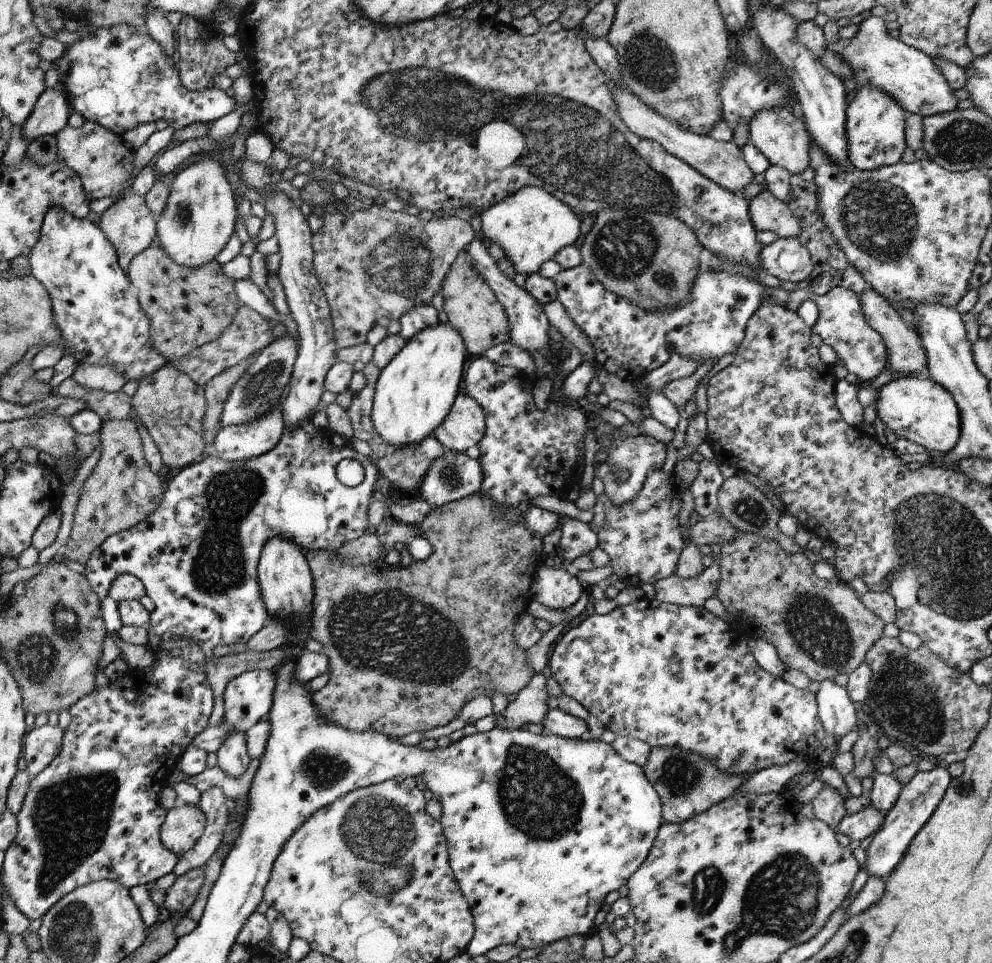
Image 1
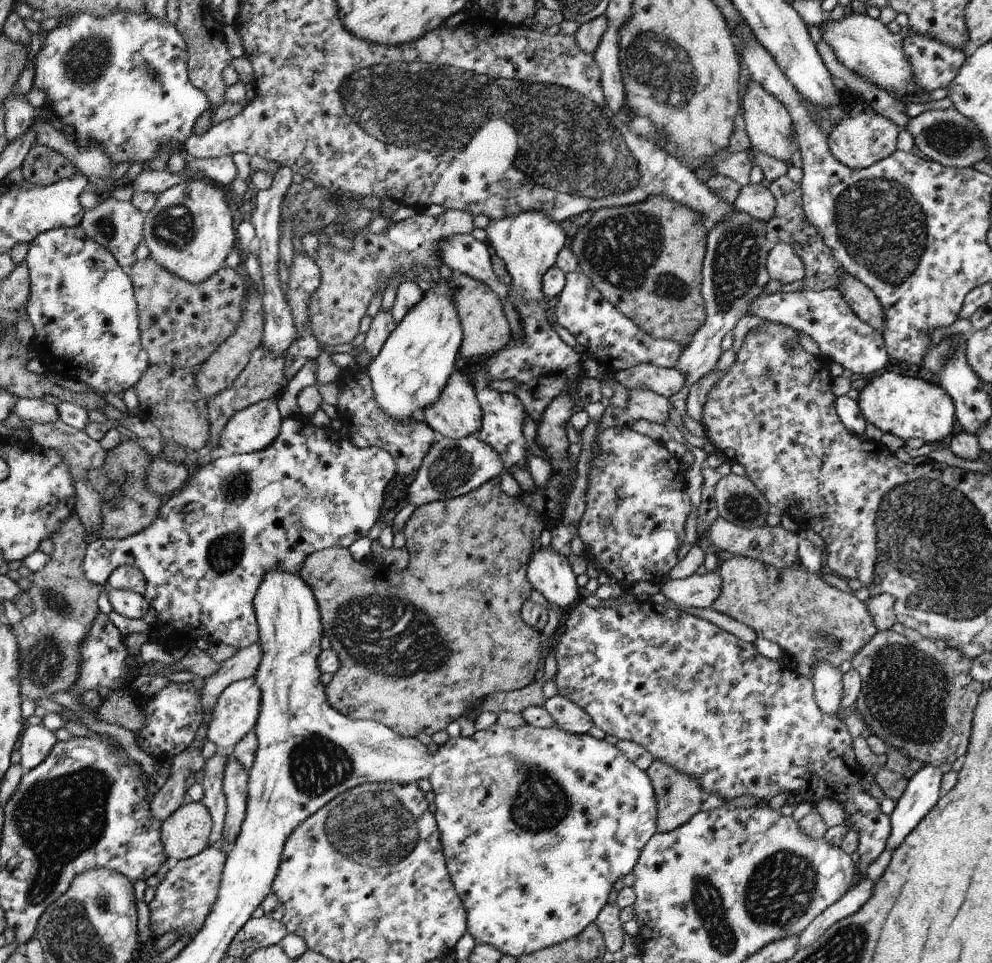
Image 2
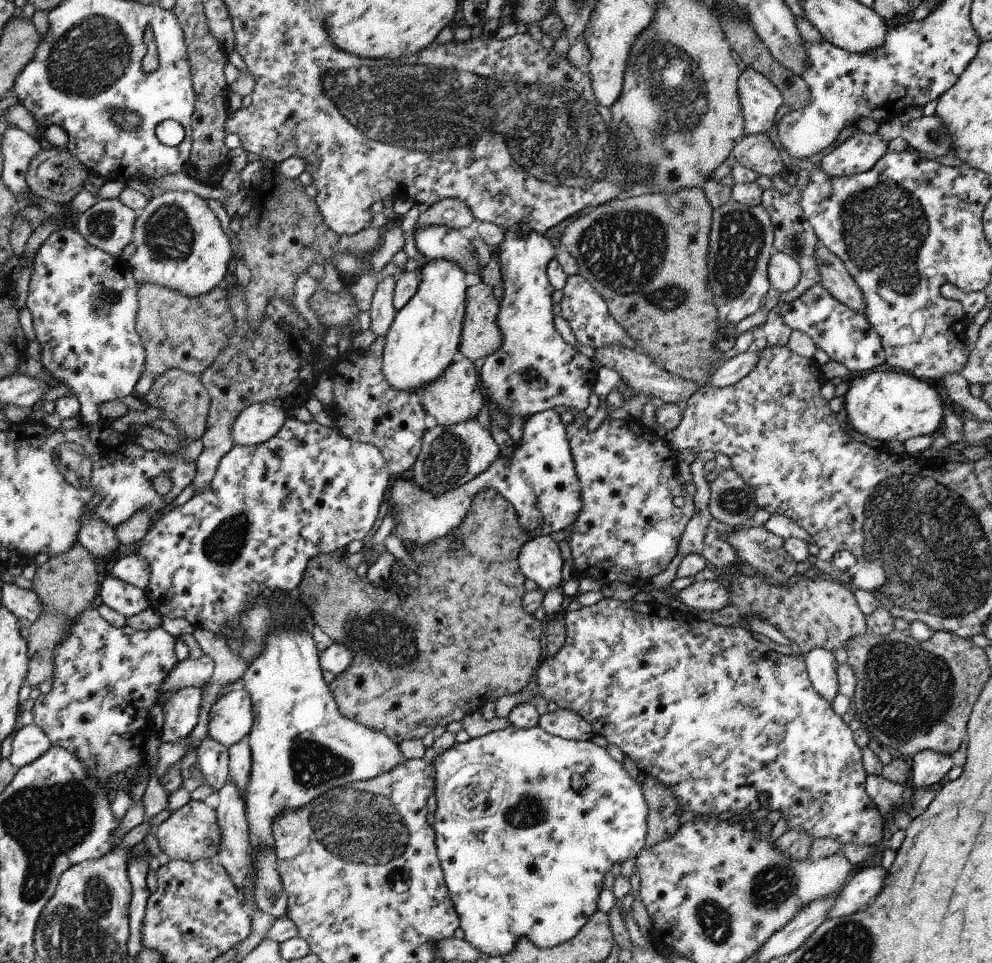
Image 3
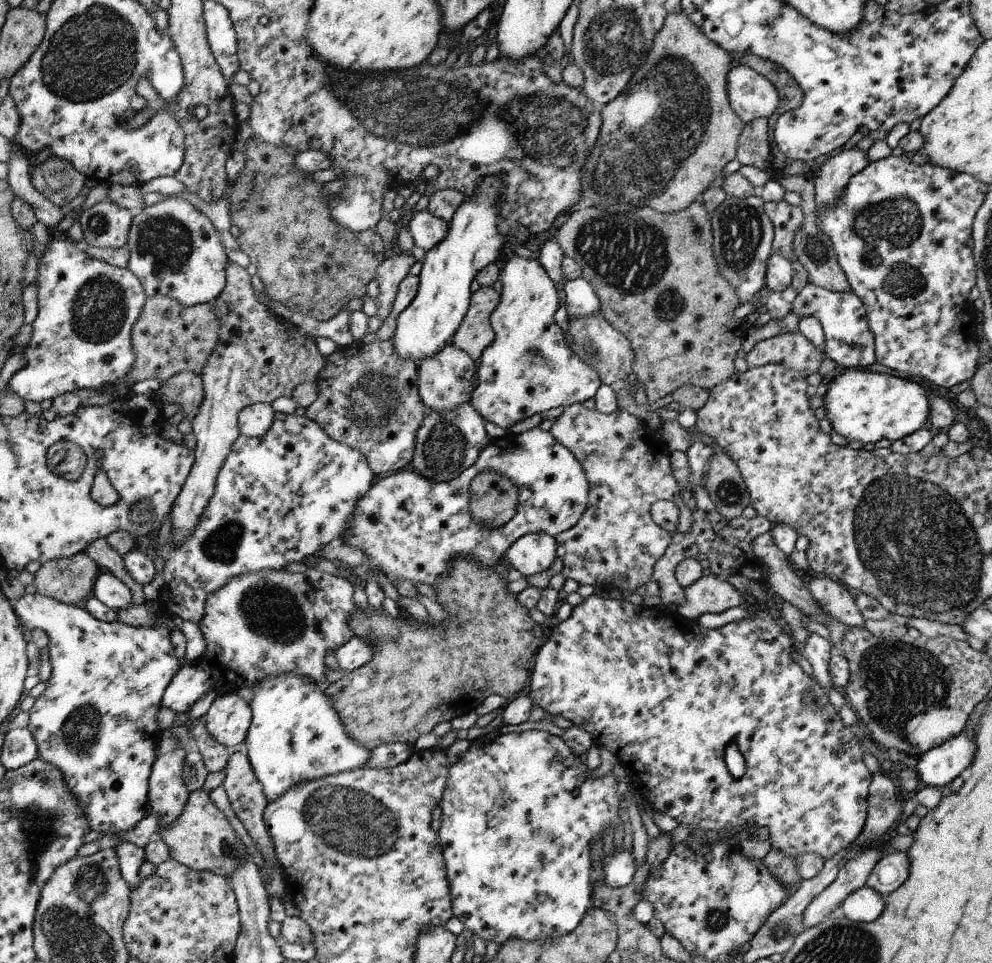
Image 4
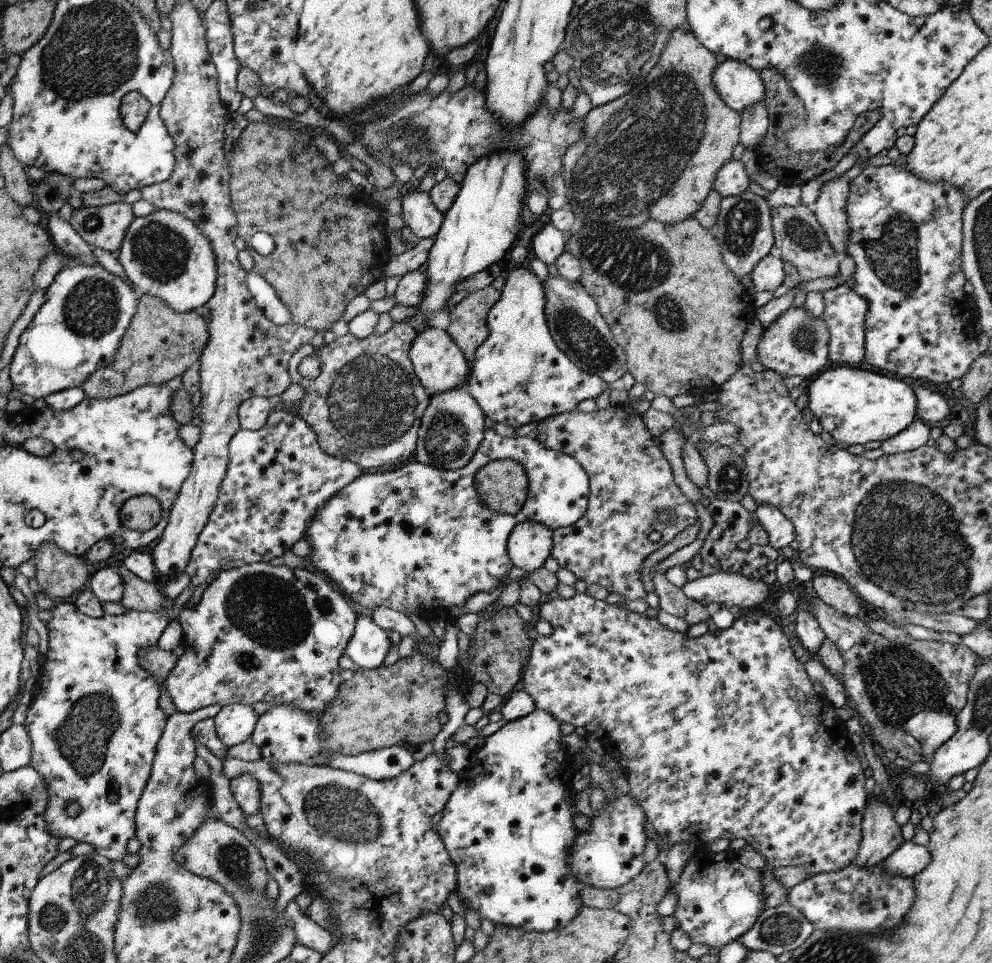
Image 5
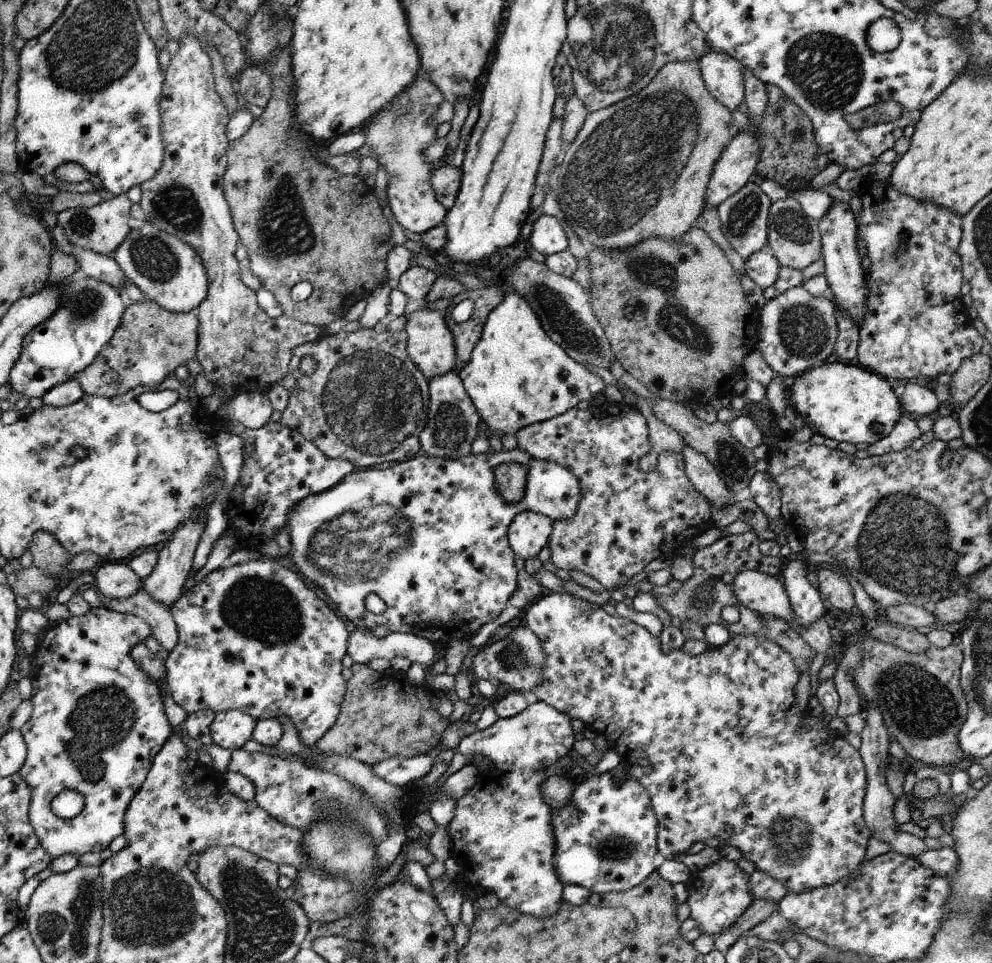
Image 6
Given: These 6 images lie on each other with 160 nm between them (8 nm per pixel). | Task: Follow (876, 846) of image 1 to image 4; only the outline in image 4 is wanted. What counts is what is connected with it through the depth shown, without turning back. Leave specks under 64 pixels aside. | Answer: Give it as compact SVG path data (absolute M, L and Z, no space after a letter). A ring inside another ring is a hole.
M964 729L958 736L921 755L915 770L923 786L948 786L972 764L974 754L974 730Z

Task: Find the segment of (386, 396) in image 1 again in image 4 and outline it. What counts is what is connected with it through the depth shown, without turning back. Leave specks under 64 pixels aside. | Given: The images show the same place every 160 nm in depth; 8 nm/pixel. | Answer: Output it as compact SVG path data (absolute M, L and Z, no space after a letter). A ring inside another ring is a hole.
M488 177L479 186L475 197L466 197L457 210L443 242L425 252L419 274L418 296L398 314L397 329L393 336L395 351L405 359L418 363L435 357L452 340L471 304L470 284L486 266L496 263L502 252L506 235L498 232L501 212L499 200L505 184L498 177Z

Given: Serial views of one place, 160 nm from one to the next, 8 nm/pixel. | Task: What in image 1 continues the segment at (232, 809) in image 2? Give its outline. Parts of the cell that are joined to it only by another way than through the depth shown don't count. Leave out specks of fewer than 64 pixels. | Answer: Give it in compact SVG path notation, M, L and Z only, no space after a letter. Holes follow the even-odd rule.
M231 729L216 753L217 765L228 776L238 778L250 769L252 758L247 750L246 734L243 731Z

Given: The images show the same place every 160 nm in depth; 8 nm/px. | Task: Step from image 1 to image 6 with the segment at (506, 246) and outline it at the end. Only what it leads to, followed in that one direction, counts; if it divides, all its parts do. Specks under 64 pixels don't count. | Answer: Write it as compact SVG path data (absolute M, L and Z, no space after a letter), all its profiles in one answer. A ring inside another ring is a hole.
M515 292L508 293L503 301L504 306L500 306L500 310L492 314L492 318L487 318L488 330L483 330L484 342L480 342L480 346L475 346L476 358L472 358L472 362L468 361L460 365L457 370L472 402L488 426L485 431L488 440L491 433L500 438L506 434L515 435L527 426L560 416L576 407L576 404L582 400L590 400L590 398L593 400L594 396L600 394L604 388L602 378L590 374L550 337L543 329L539 315L523 296Z

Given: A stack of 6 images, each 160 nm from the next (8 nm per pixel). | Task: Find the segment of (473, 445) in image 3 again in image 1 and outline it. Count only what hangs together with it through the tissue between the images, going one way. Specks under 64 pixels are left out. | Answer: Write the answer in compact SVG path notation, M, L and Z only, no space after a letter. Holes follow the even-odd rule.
M447 450L440 458L432 461L431 468L422 477L418 490L421 497L434 508L470 497L480 491L484 477L482 463L475 453Z

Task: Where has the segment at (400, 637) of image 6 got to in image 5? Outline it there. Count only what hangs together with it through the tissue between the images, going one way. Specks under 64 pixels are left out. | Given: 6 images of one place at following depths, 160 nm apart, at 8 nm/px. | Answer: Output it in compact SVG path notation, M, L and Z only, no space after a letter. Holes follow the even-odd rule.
M362 612L356 622L356 632L351 638L347 654L358 664L360 670L374 670L380 668L392 643L388 633L382 630L369 613Z

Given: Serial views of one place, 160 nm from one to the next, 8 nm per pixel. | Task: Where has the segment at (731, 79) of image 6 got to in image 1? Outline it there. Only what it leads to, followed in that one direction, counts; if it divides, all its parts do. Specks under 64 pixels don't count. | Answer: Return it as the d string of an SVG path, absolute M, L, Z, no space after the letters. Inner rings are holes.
M784 107L766 109L756 114L749 122L750 142L758 149L772 165L778 165L791 172L792 175L800 175L809 166L811 158L810 134L805 124L794 115L792 110Z

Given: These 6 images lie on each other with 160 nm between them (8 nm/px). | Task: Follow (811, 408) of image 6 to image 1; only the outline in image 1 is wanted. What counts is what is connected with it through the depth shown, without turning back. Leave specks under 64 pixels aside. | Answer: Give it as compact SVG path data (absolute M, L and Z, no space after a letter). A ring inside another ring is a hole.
M895 375L894 378L877 389L877 421L880 426L890 428L897 437L922 445L927 451L938 456L951 451L960 436L960 415L954 397L943 386L929 378L916 375Z

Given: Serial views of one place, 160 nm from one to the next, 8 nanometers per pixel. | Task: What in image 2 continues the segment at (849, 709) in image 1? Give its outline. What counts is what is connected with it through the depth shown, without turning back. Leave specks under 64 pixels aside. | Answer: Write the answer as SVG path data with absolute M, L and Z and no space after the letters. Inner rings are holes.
M828 661L816 663L812 668L813 695L823 713L838 714L843 693L843 674Z

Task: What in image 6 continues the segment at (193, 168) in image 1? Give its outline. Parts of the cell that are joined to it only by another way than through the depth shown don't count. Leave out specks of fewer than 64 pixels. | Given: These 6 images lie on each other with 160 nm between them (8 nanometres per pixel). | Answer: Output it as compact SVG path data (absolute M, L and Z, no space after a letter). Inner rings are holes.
M145 222L138 230L131 230L127 240L115 250L115 261L124 271L127 280L134 282L146 299L157 302L164 310L173 313L196 311L197 306L207 297L209 278L200 254L188 243L160 230L155 224Z

